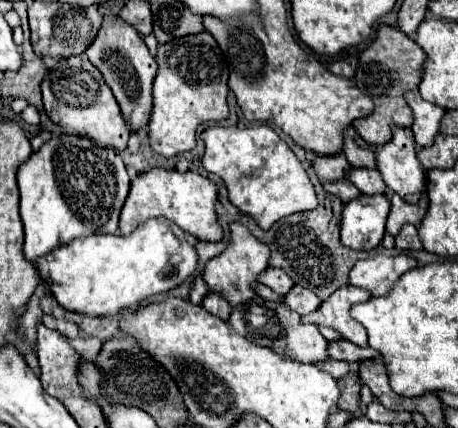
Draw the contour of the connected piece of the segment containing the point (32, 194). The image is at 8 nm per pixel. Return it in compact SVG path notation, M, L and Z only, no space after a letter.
M54 135L40 151L20 165L18 169L18 187L20 187L20 217L24 223L24 257L30 263L36 263L38 257L50 253L68 241L88 235L116 235L120 211L130 191L130 179L122 157L110 147L98 147L92 141L78 135Z

